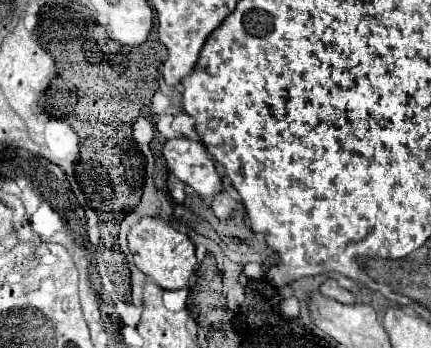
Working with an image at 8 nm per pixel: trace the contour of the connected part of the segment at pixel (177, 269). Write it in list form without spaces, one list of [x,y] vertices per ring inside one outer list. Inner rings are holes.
[[[144,217],[136,225],[132,225],[128,233],[128,243],[130,243],[130,251],[134,253],[136,267],[150,281],[170,291],[188,287],[188,281],[196,269],[196,255],[194,255],[194,245],[186,233],[180,233],[178,229],[156,217]]]

